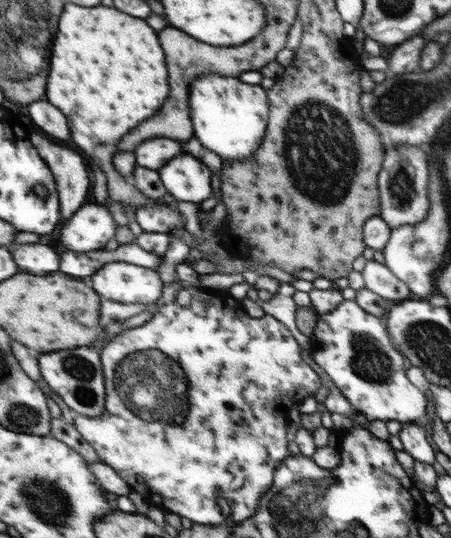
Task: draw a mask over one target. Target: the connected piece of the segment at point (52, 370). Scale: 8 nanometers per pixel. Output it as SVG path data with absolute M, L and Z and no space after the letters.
M94 346L41 355L41 375L74 415L100 417L106 411L106 377L102 353Z

